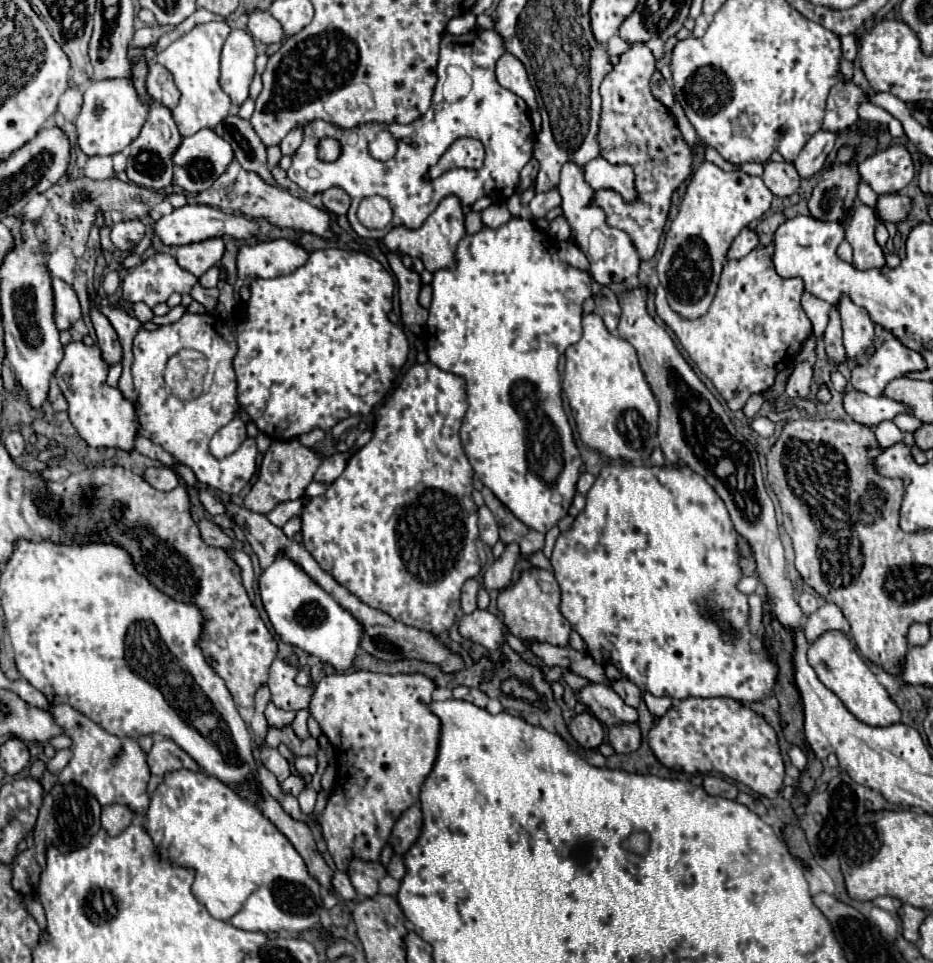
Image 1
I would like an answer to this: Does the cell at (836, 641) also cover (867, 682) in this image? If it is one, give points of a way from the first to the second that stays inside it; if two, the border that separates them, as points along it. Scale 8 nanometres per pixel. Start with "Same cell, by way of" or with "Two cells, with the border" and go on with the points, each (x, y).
Same cell, by way of (848, 682), (867, 686)

